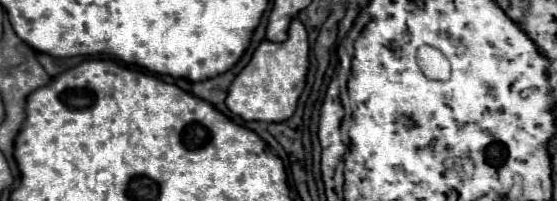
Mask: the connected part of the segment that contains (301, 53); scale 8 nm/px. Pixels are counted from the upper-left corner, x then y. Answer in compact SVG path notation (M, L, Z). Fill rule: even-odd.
M293 19L289 25L289 37L283 43L261 41L255 49L251 61L243 71L233 79L225 105L233 115L239 115L245 121L287 121L295 107L297 99L305 87L305 75L309 67L309 41L307 31L299 19Z

